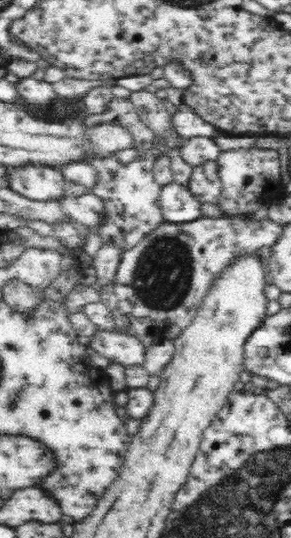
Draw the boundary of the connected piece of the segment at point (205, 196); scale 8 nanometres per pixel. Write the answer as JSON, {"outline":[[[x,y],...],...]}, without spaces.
{"outline":[[[210,160],[194,166],[190,180],[188,180],[188,187],[201,204],[218,203],[219,197],[224,191],[218,176],[216,161]]]}

